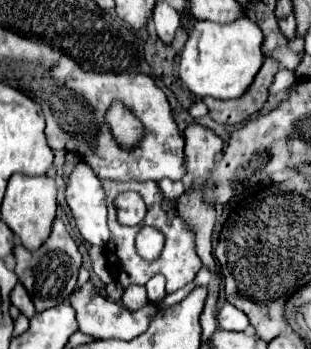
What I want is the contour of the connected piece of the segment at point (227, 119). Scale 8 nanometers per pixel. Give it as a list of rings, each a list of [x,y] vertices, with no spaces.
[[[269,57],[269,59],[265,59],[263,67],[255,75],[255,79],[253,79],[251,87],[245,91],[245,95],[241,95],[237,99],[229,99],[229,101],[217,101],[217,99],[205,97],[203,103],[209,109],[209,117],[221,125],[237,125],[237,123],[247,121],[267,101],[269,85],[273,83],[273,77],[277,71],[279,71],[279,63]]]

